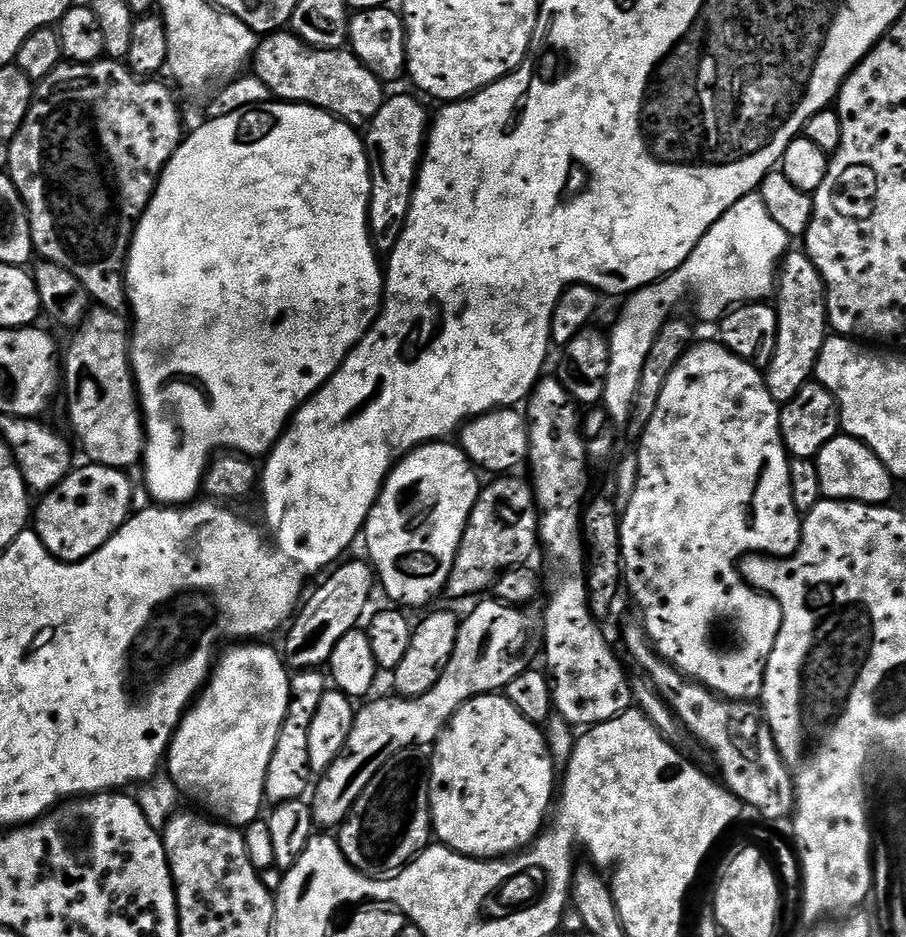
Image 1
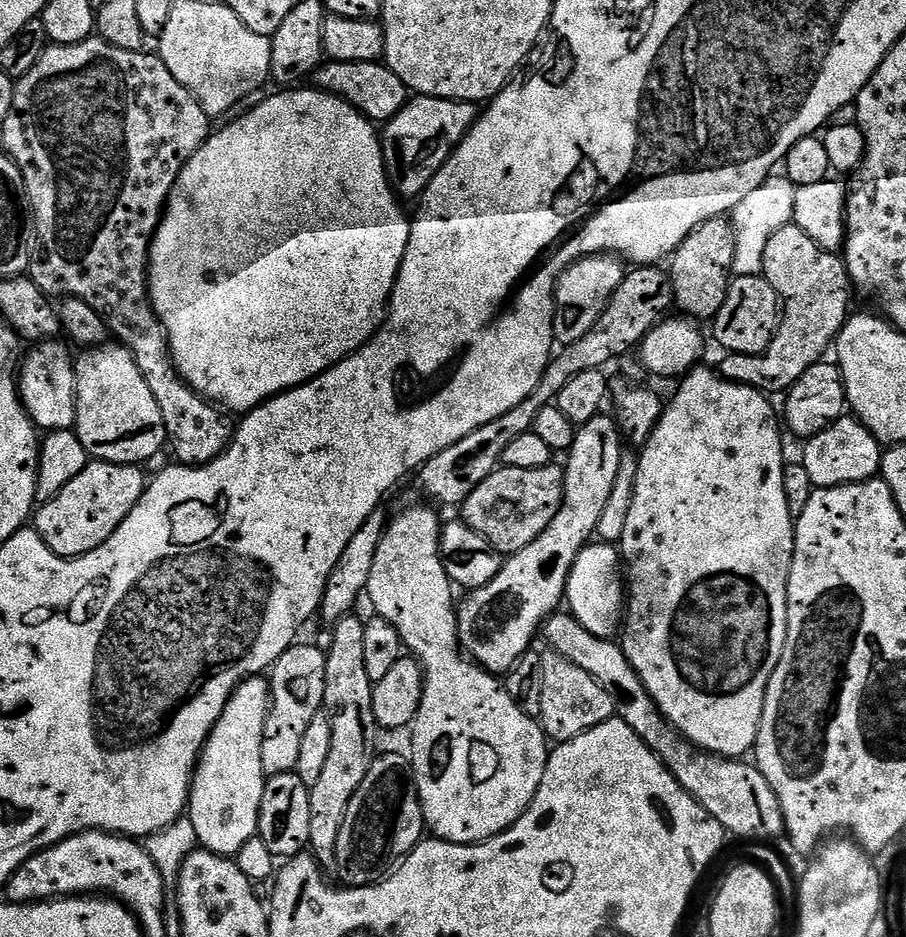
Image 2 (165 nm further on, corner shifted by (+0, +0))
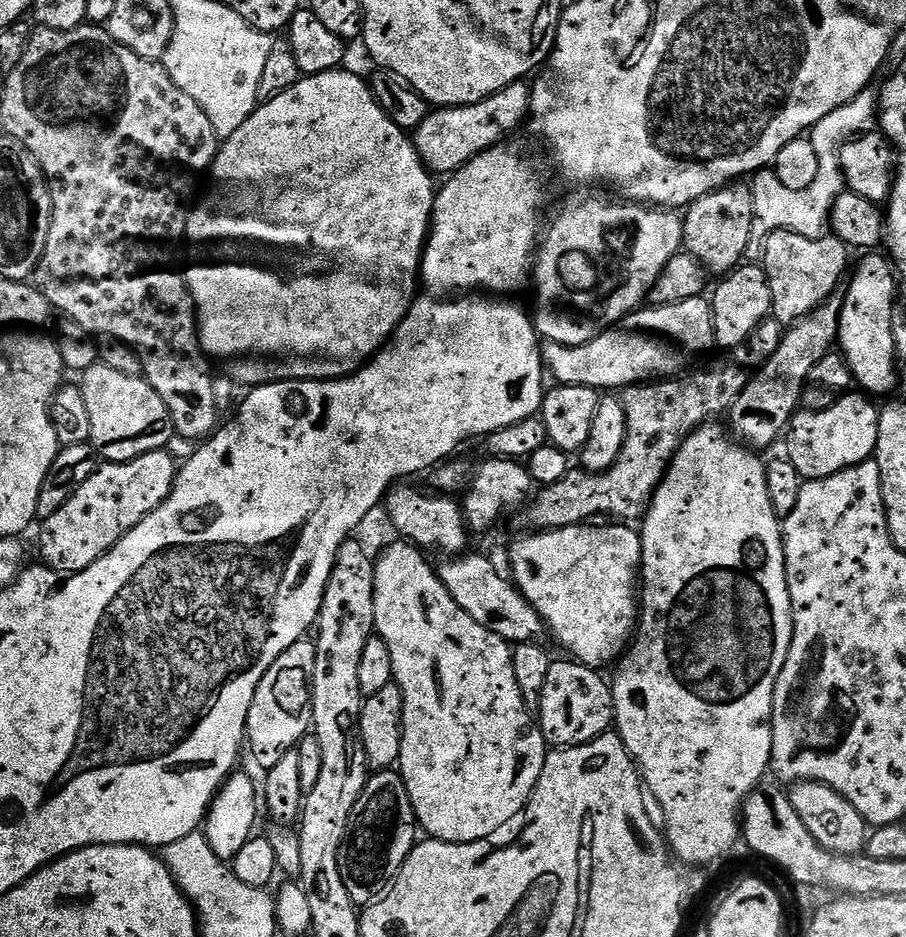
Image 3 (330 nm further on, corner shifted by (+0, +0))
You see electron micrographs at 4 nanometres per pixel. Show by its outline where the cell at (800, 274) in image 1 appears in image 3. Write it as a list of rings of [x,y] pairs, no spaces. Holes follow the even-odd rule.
[[[781,228],[770,233],[762,245],[762,267],[770,282],[771,319],[785,326],[797,324],[815,308],[825,304],[831,296],[837,295],[839,288],[836,287],[839,286],[840,279],[842,284],[849,271],[848,255],[848,245],[831,234],[811,240],[802,238],[802,234]]]

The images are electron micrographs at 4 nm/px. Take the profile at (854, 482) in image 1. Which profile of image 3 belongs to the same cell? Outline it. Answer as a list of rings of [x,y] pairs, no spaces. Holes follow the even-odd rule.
[[[852,390],[826,410],[797,411],[786,432],[786,458],[794,462],[794,470],[798,470],[798,474],[802,474],[805,480],[821,480],[830,478],[830,474],[858,466],[863,460],[873,459],[878,442],[880,408],[871,402],[867,395]]]

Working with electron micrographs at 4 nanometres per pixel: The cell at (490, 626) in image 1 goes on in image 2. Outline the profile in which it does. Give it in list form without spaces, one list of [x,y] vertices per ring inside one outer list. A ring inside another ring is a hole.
[[[601,414],[590,418],[590,422],[576,428],[576,437],[563,461],[564,469],[564,497],[558,514],[554,514],[554,522],[526,546],[526,550],[511,553],[501,563],[500,573],[492,581],[481,588],[473,588],[458,608],[456,625],[460,635],[461,649],[480,667],[493,674],[507,674],[512,667],[521,660],[533,647],[532,639],[538,636],[549,616],[553,615],[565,603],[568,590],[570,570],[583,548],[588,547],[596,536],[598,518],[602,518],[602,510],[606,510],[606,501],[614,491],[614,482],[618,478],[620,459],[625,456],[625,449],[620,449],[622,437],[620,426],[611,415]]]

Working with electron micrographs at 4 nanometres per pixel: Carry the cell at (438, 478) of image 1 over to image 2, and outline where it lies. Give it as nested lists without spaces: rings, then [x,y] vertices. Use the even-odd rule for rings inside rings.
[[[424,507],[428,508],[408,508],[401,516],[393,515],[391,517],[388,529],[384,532],[382,542],[378,546],[378,554],[374,554],[374,570],[370,570],[366,596],[367,599],[372,599],[372,604],[376,607],[375,615],[379,619],[390,622],[390,626],[394,626],[394,630],[398,630],[400,641],[404,644],[405,649],[413,657],[422,658],[424,689],[422,690],[420,709],[415,720],[410,725],[410,733],[412,732],[412,752],[410,751],[410,759],[412,762],[412,772],[416,775],[416,789],[420,795],[420,805],[422,806],[422,814],[424,815],[427,831],[435,839],[445,840],[451,844],[481,844],[483,840],[489,840],[492,836],[498,835],[499,832],[505,832],[514,822],[518,822],[518,818],[530,806],[530,802],[538,794],[538,786],[542,786],[542,774],[546,774],[546,762],[548,761],[548,753],[550,751],[550,741],[544,735],[544,729],[540,727],[539,723],[533,717],[522,714],[522,710],[518,710],[518,706],[514,706],[514,698],[510,698],[507,687],[501,681],[499,684],[496,681],[499,679],[493,673],[480,667],[475,660],[469,658],[462,651],[458,626],[456,625],[458,608],[455,603],[452,605],[454,585],[449,580],[446,570],[442,566],[442,558],[440,557],[440,530],[442,520],[436,517],[437,509],[435,507]]]

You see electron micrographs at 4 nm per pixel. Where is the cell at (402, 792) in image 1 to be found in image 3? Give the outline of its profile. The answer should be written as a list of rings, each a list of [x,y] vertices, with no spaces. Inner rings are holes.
[[[373,771],[358,802],[354,802],[346,838],[338,854],[342,883],[346,885],[346,890],[356,905],[374,904],[389,889],[418,843],[416,832],[418,833],[418,825],[414,806],[399,771]]]

